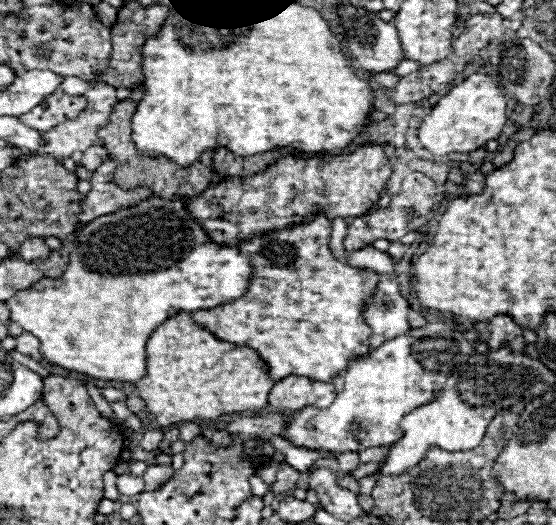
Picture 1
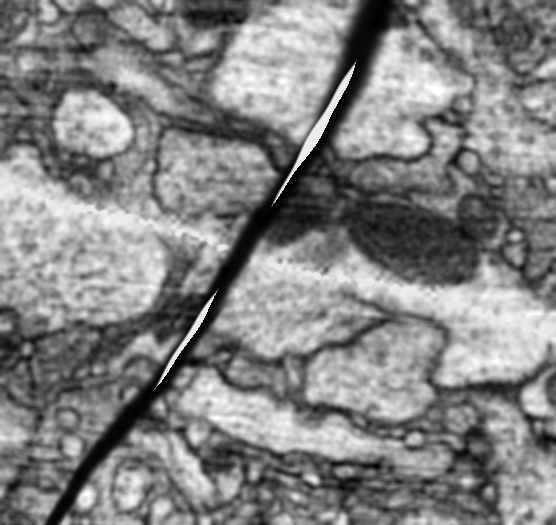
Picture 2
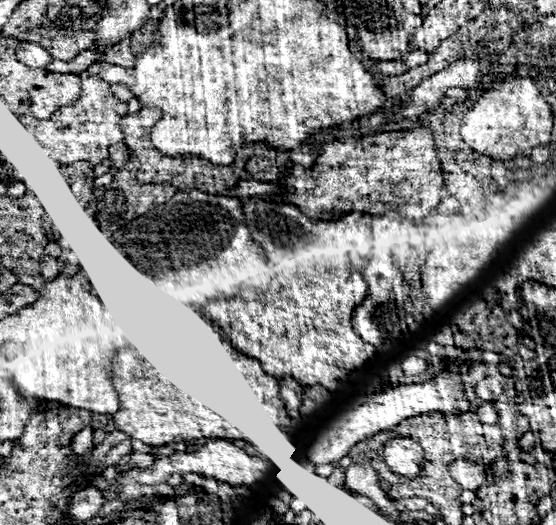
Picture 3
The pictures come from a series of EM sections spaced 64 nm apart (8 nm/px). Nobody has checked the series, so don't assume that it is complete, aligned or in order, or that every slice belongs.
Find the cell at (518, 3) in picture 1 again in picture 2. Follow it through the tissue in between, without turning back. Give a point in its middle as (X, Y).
(49, 13)

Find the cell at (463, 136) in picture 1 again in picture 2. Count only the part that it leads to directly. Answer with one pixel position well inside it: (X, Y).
(87, 122)

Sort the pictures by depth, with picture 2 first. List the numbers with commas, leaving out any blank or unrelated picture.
2, 3, 1

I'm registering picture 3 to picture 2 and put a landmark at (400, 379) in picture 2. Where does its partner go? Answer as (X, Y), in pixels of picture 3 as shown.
(144, 409)

